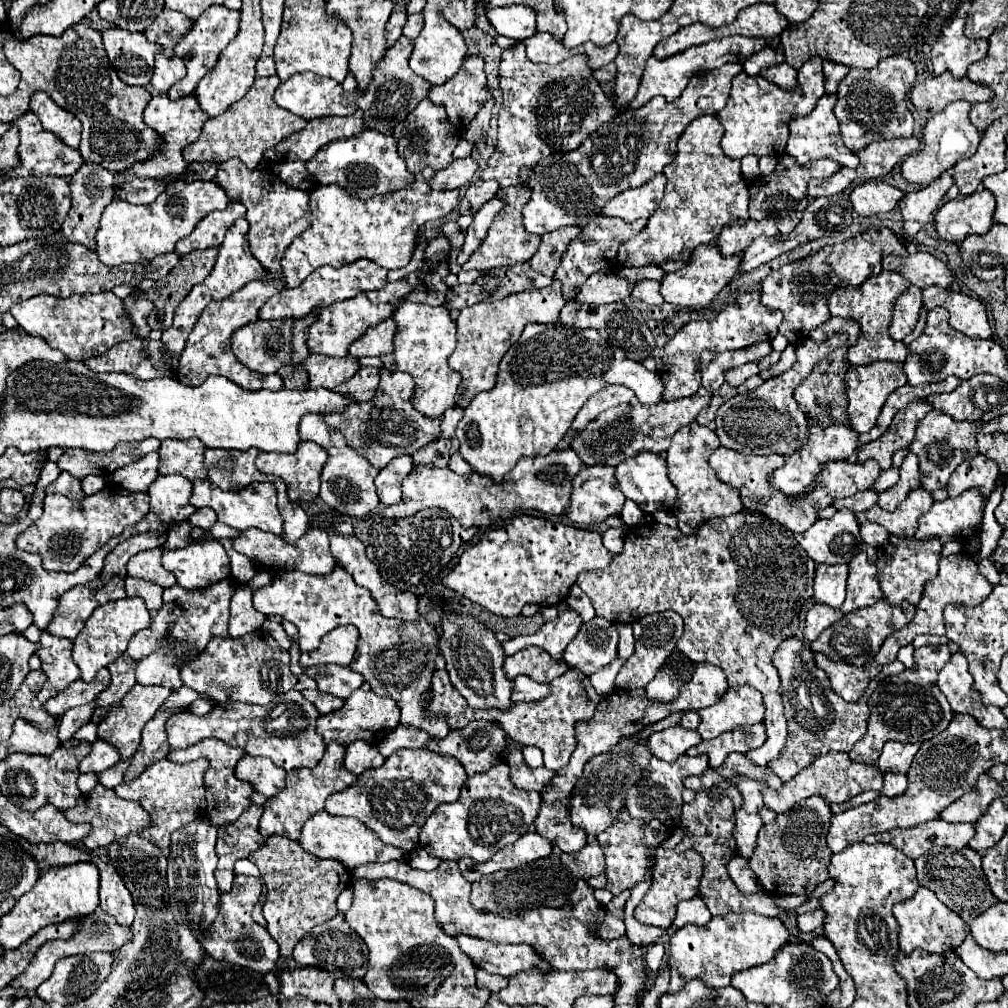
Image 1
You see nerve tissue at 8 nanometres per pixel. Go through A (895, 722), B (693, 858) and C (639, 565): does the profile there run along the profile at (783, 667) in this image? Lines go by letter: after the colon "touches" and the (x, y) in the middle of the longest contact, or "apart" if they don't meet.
A: touches (866, 728)
B: apart
C: touches (781, 696)

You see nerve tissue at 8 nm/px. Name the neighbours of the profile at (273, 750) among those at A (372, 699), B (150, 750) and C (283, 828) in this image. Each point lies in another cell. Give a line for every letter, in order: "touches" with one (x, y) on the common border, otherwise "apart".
A: touches (318, 732)
B: touches (165, 731)
C: touches (309, 767)

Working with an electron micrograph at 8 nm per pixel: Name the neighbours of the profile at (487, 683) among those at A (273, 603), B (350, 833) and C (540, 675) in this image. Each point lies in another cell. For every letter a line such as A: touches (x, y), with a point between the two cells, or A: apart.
A: touches (438, 645)
B: apart
C: touches (504, 672)

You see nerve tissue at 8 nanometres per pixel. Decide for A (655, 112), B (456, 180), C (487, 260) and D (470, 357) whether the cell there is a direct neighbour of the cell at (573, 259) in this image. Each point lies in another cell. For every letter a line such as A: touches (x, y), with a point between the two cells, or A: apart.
A: touches (591, 219)
B: apart
C: apart
D: touches (561, 288)

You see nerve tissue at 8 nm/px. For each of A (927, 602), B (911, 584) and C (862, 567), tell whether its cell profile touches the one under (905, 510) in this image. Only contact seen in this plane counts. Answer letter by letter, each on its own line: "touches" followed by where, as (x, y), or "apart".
A: apart
B: touches (901, 536)
C: apart

